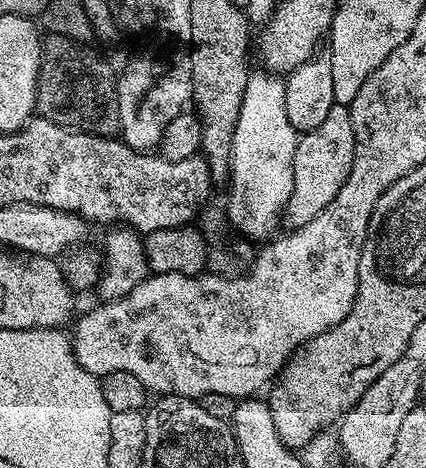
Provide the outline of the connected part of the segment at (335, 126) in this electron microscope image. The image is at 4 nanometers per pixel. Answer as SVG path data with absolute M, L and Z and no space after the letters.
M335 104L326 114L325 120L314 126L314 130L303 133L296 141L292 169L294 184L290 190L290 198L284 203L282 220L289 229L295 230L306 226L310 218L314 218L330 202L334 202L334 194L342 190L346 178L350 178L350 170L354 166L356 139L354 138L354 122L348 113L349 105Z

